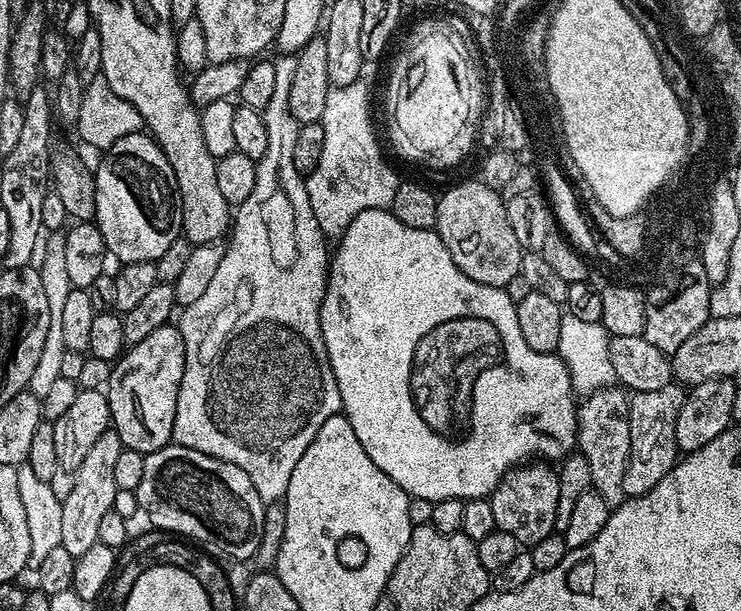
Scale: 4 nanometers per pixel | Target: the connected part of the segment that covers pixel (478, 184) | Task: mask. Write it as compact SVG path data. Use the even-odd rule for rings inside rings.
M464 180L439 193L434 231L442 238L446 250L450 250L454 266L458 266L466 278L474 278L474 282L482 282L486 286L507 289L510 278L520 275L525 251L510 227L510 218L506 218L504 201L501 193L486 186L483 180Z

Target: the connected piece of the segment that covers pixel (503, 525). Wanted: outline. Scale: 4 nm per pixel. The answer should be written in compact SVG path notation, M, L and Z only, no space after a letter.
M528 462L511 468L490 497L497 529L511 534L522 546L537 544L542 538L553 535L554 518L558 514L559 481L559 471L548 462Z

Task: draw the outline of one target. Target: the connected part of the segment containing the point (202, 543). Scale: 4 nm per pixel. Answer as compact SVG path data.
M175 442L147 453L143 460L144 469L140 472L140 481L134 485L134 491L139 511L148 515L153 529L187 538L217 557L229 556L227 559L232 562L251 561L254 550L258 550L258 538L262 538L266 502L258 490L254 490L254 482L250 482L246 470L238 470L238 466L230 462L210 458L210 454L190 450Z

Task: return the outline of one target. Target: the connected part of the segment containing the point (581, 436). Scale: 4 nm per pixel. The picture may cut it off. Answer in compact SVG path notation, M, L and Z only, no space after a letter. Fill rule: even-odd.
M620 386L599 388L583 397L578 404L576 443L578 451L590 462L592 488L613 508L623 504L624 479L630 458L630 410L629 393Z

